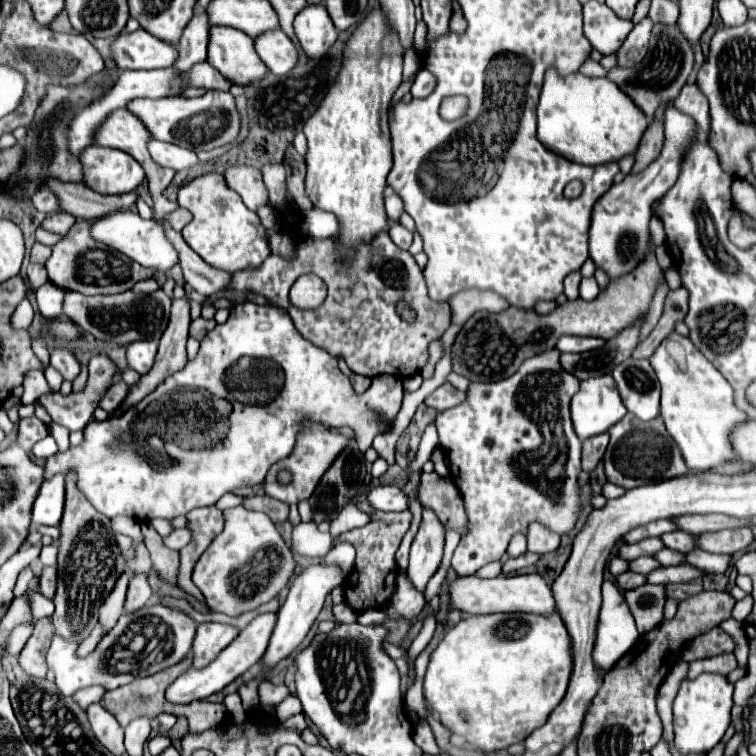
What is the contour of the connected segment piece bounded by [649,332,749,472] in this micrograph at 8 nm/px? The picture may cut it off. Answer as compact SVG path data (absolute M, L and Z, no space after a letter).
M677 332L659 344L649 362L657 372L661 387L660 417L671 438L675 438L687 468L691 472L709 472L723 466L723 462L739 460L731 444L731 434L739 424L747 422L749 416L735 408L733 388L723 374L713 368L689 338Z

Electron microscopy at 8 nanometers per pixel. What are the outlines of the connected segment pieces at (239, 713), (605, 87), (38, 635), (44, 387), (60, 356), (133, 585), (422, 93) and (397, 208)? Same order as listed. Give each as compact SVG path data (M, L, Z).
M233 692L233 694L227 694L225 696L225 702L223 702L229 710L229 716L235 718L235 720L243 720L245 718L245 710L243 710L243 704L239 700L239 694Z
M555 68L545 72L543 90L537 104L537 138L541 144L579 164L597 166L617 162L625 154L633 154L647 130L647 118L619 88L607 78L589 78L581 72L559 76Z
M47 618L35 622L35 630L31 638L27 640L25 648L19 654L19 666L23 666L23 672L35 678L45 678L47 666L45 666L45 654L49 650L53 638L53 626Z
M29 372L25 374L27 378L23 380L23 388L25 388L25 394L21 396L21 404L33 404L39 396L43 394L53 394L53 390L49 388L47 380L43 374L37 374L37 372Z
M53 348L51 350L51 366L57 368L65 380L75 380L75 376L79 374L79 360L75 358L75 354L67 348Z
M147 574L133 576L131 582L129 582L129 590L127 590L125 610L135 612L135 610L143 608L149 600L151 600L151 586L147 582Z
M421 68L413 86L411 86L413 98L425 98L433 92L433 88L435 88L435 76L431 72L427 72L425 68Z
M385 186L385 190L383 190L383 204L385 204L385 212L387 212L387 218L391 218L391 220L399 220L401 218L401 214L405 212L403 210L403 200L391 190L391 188L387 188Z

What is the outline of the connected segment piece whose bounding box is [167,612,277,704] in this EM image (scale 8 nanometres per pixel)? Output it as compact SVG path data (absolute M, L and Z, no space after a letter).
M269 612L269 614L259 614L247 628L243 628L239 632L239 636L205 668L189 668L185 670L169 688L167 688L167 700L169 702L177 702L177 704L191 704L193 700L205 700L211 694L221 692L227 684L231 684L235 678L239 678L243 672L247 672L253 664L257 664L261 660L261 656L267 650L273 626L275 626L277 614Z

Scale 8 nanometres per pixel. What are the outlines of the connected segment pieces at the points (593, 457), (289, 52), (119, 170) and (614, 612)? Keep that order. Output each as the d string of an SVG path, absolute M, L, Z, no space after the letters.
M599 434L599 436L593 436L583 442L583 470L587 474L593 472L597 468L597 464L601 462L607 442L609 442L609 434Z
M281 30L265 32L263 36L259 36L255 40L255 50L265 66L277 76L285 76L299 62L297 46Z
M85 148L81 152L85 182L99 194L127 194L135 192L145 180L139 162L123 150Z
M609 580L603 582L603 606L597 626L595 662L605 670L611 670L613 664L637 642L637 638L639 632L621 590Z

